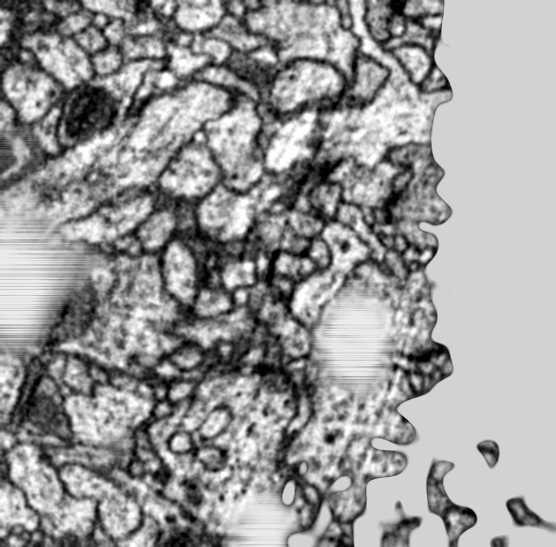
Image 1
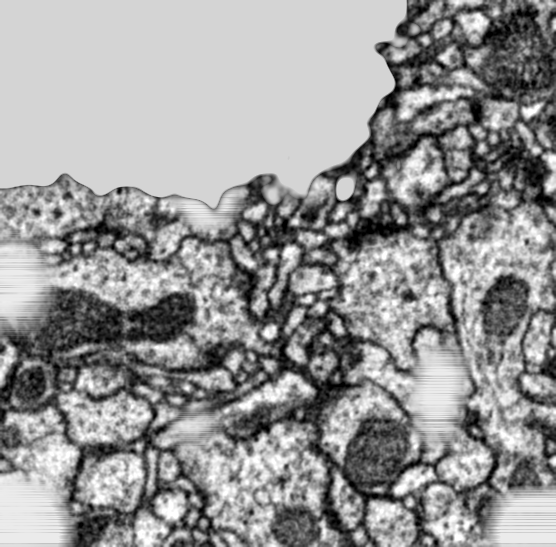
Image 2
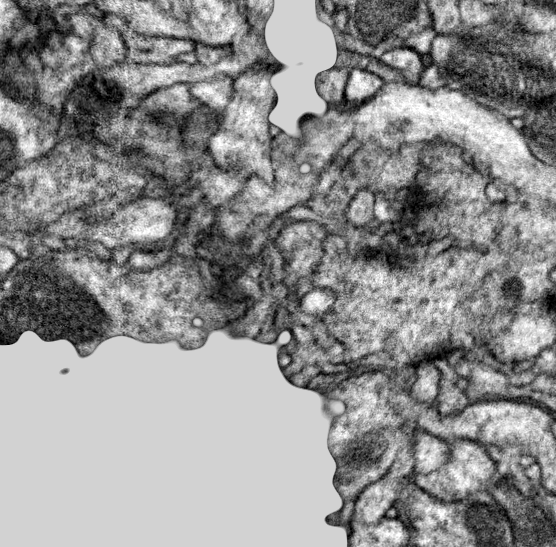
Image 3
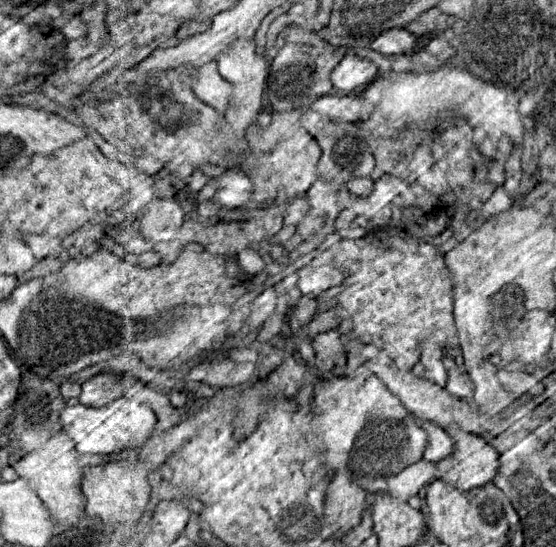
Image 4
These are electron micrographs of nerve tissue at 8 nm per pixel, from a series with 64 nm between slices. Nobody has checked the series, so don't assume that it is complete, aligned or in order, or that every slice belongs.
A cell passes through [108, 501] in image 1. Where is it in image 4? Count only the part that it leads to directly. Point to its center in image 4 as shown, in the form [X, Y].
[120, 492]

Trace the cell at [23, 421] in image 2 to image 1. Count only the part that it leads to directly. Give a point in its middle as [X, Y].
[67, 525]

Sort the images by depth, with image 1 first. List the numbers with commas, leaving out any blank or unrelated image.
1, 3, 4, 2

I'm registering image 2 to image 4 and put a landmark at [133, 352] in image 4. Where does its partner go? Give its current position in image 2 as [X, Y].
[131, 346]

